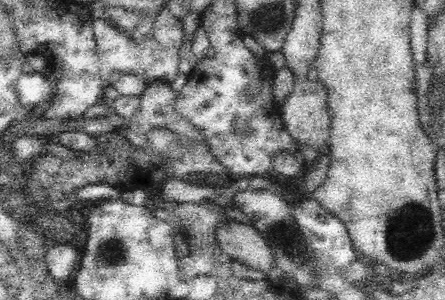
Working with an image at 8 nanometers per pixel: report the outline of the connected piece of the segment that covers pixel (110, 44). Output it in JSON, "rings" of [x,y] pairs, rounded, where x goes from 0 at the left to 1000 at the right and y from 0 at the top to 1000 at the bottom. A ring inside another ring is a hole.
{"rings":[[[236,57],[207,73],[209,113],[216,133],[216,173],[222,207],[222,247],[234,277],[243,277],[252,240],[299,247],[321,263],[326,277],[387,277],[396,260],[404,213],[402,167],[375,167],[337,120],[303,133],[290,110],[263,100]]]}

